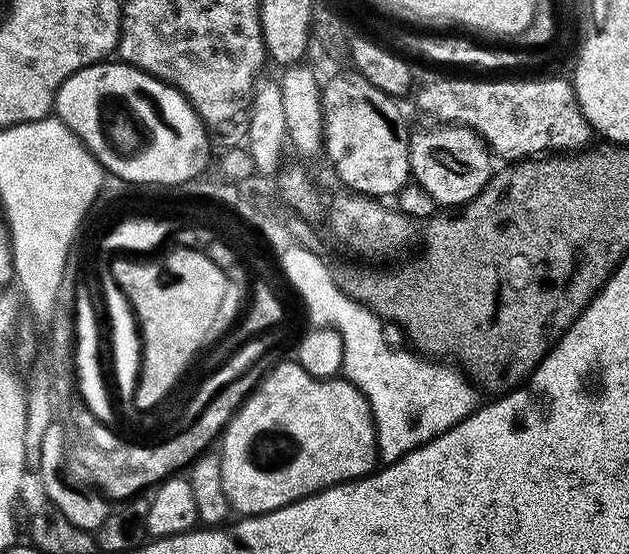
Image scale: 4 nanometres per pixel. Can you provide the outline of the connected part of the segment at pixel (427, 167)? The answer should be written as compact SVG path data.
M434 124L431 130L411 133L410 172L413 181L442 208L463 206L476 197L495 172L496 162L489 146L467 126Z

